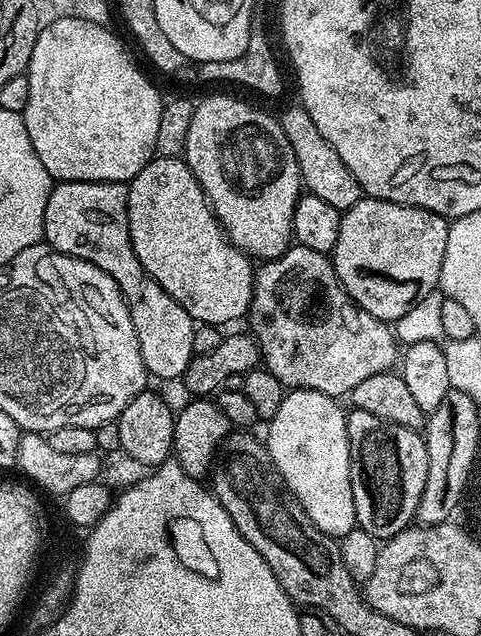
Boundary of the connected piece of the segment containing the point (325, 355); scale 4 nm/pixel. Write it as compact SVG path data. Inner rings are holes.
M299 244L289 247L281 257L262 262L255 272L254 297L251 299L247 322L258 341L260 358L284 388L320 391L332 397L350 396L351 390L373 373L390 371L396 366L395 335L382 319L365 313L347 296L347 290L335 275L335 264L328 256Z

